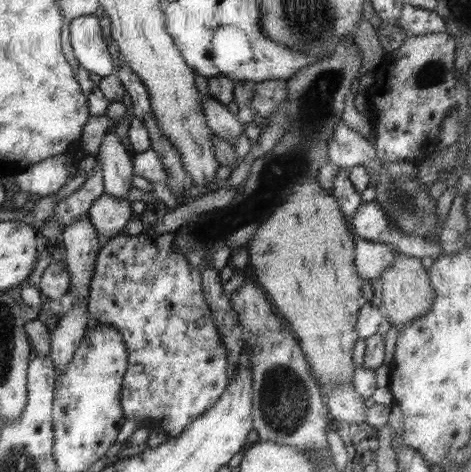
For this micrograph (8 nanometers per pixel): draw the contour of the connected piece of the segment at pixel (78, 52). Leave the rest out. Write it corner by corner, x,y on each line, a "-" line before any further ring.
94,15
74,18
69,27
71,45
79,64
101,77
114,74
108,46
98,40
98,20

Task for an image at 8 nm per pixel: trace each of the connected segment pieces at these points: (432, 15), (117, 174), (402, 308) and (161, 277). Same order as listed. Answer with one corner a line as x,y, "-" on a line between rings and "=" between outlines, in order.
404,4
396,25
408,36
421,36
424,34
446,33
447,28
443,18
434,10
=
114,130
103,136
98,154
104,190
109,195
128,199
133,171
132,156
=
397,254
389,269
378,280
382,284
381,296
384,315
390,324
397,329
410,323
412,319
418,316
426,315
437,299
431,280
427,276
427,269
422,266
420,258
=
172,232
160,233
158,236
149,236
148,233
130,236
124,233
108,240
103,239
102,246
94,262
94,267
94,273
90,282
90,292
87,295
89,316
95,318
99,325
107,324
120,328
120,334
124,336
124,340
128,340
128,352
132,352
132,356
128,356
128,360
132,360
132,364
128,366
128,376
124,376
123,379
124,416
128,416
130,420
140,420
142,418
162,420
165,431
172,437
178,437
178,435
183,434
187,430
190,423
207,414
208,410
211,410
219,402
220,395
224,394
224,391
230,386
230,353
228,352
227,345
224,344
223,335
219,331
219,327
215,323
208,305
202,273
199,272
198,268
193,268
185,254
177,249
175,246
175,234

